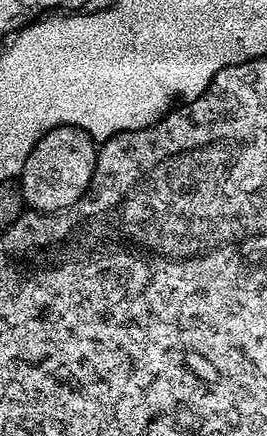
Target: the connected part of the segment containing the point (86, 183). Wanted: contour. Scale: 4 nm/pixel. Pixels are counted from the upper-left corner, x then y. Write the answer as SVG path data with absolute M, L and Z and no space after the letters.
M64 126L54 128L28 154L24 170L20 177L22 197L35 212L53 214L72 206L90 188L90 179L94 177L95 141L83 128Z

